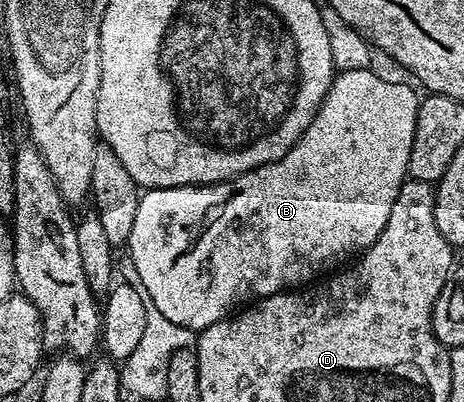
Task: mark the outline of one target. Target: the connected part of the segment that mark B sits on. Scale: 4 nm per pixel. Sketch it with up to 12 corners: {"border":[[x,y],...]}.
{"border":[[339,71],[284,158],[139,195],[197,334],[373,246],[420,96]]}

